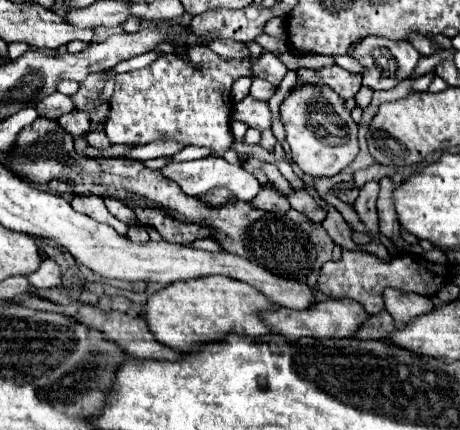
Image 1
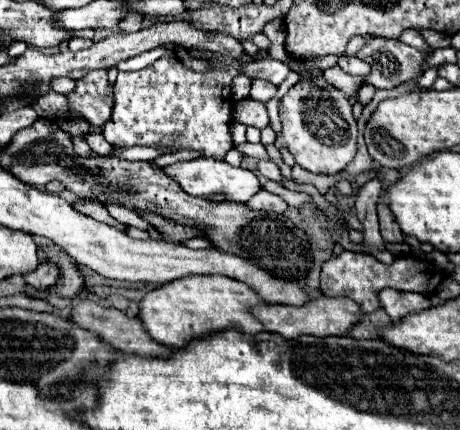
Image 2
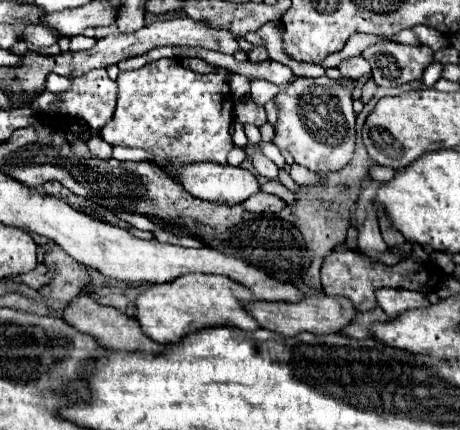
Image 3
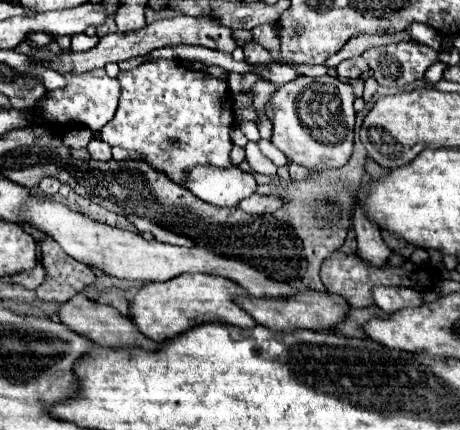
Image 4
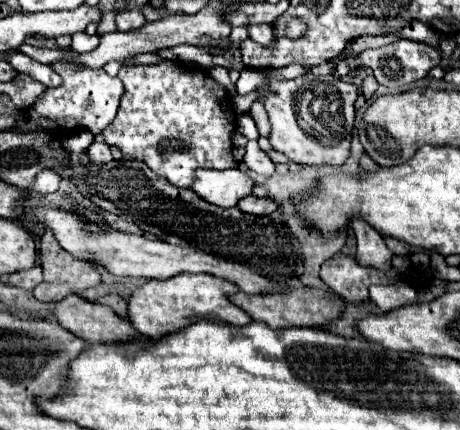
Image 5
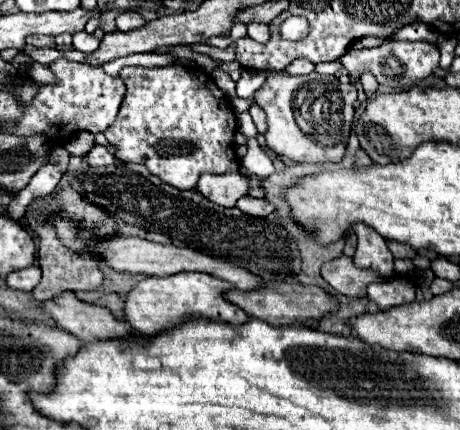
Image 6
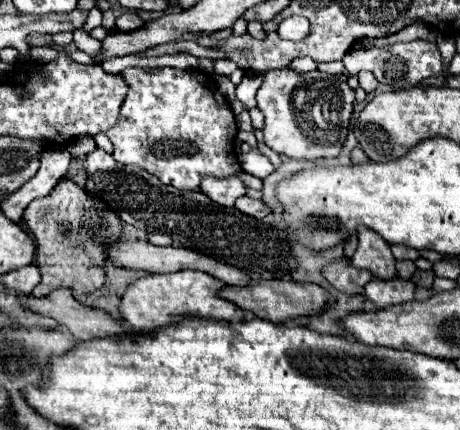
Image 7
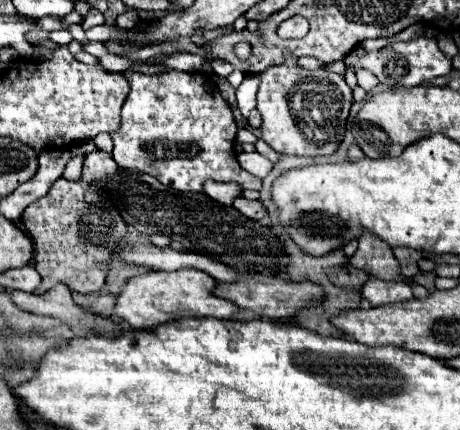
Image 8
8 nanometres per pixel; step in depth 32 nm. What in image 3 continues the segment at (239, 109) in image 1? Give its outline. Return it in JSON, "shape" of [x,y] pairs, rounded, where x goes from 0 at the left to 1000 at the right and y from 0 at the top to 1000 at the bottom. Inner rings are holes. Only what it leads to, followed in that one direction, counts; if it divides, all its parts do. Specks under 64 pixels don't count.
{"shape":[[[530,233],[530,237],[513,242],[509,279],[522,288],[552,288],[565,298],[570,288],[578,288],[578,256],[574,256],[574,247],[565,247],[548,233]]]}

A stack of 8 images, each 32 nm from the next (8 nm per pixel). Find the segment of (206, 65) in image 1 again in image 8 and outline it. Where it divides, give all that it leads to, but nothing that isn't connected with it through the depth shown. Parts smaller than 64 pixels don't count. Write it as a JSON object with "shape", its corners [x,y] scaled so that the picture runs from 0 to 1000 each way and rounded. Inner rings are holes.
{"shape":[[[278,158],[270,177],[283,195],[283,219],[265,247],[261,298],[252,307],[239,307],[239,321],[248,330],[243,363],[261,391],[300,395],[300,400],[339,409],[357,433],[374,433],[391,447],[439,447],[448,414],[461,414],[470,423],[509,419],[509,423],[522,423],[526,437],[548,437],[548,442],[570,437],[570,419],[535,400],[513,372],[504,321],[513,326],[517,293],[509,284],[504,251],[448,172],[391,167],[391,163],[361,158],[352,172],[326,177],[326,172],[309,172]]]}

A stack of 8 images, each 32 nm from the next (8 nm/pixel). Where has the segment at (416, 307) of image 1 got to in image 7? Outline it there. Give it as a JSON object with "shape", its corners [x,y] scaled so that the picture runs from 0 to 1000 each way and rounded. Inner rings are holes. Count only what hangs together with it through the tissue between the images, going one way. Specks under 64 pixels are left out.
{"shape":[[[809,651],[796,660],[791,688],[817,707],[817,716],[843,716],[870,702],[900,698],[900,660],[891,651]]]}

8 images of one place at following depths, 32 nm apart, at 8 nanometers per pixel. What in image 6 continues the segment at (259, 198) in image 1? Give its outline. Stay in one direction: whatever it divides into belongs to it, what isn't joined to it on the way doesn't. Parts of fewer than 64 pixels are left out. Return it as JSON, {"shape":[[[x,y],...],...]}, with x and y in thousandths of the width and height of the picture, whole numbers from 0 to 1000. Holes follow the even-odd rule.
{"shape":[[[530,456],[517,465],[513,474],[530,498],[543,498],[543,502],[561,502],[561,507],[574,507],[583,502],[587,493],[596,493],[596,479],[578,465],[561,465],[561,460],[548,460],[548,456]]]}

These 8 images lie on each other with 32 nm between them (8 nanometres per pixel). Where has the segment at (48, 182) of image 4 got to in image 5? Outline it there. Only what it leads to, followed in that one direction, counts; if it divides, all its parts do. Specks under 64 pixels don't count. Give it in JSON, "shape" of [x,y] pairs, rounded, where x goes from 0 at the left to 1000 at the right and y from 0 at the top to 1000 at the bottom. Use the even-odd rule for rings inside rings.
{"shape":[[[96,395],[96,400],[83,405],[74,433],[61,437],[57,451],[61,451],[61,456],[65,456],[70,447],[78,447],[78,451],[113,451],[113,447],[126,442],[126,433],[130,433],[130,409],[126,409],[122,400],[113,400],[113,395]]]}

